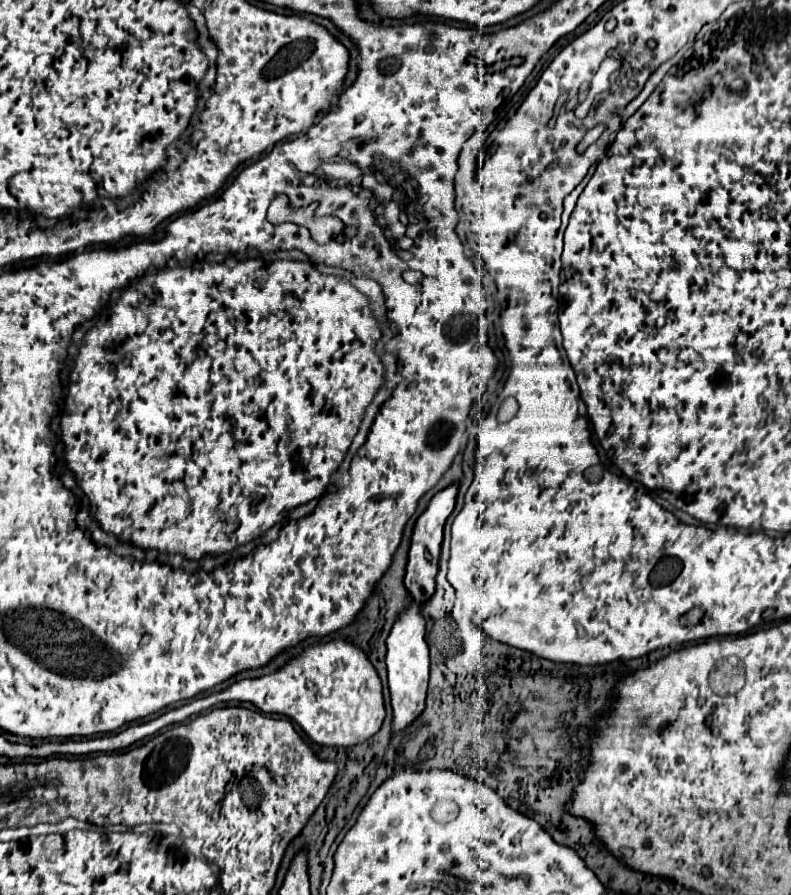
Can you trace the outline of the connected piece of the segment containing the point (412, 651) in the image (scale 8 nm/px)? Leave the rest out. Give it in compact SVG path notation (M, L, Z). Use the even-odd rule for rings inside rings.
M410 604L394 624L388 640L388 690L390 690L390 704L392 704L392 734L402 732L408 728L424 710L426 700L426 686L430 674L430 658L428 658L428 644L424 640L424 618L420 616L416 604Z

